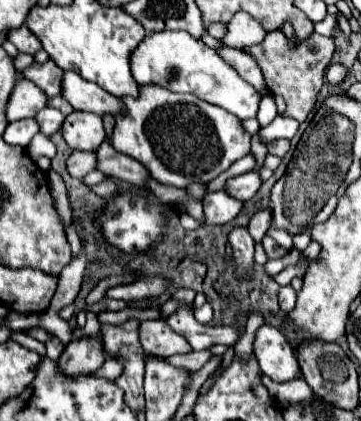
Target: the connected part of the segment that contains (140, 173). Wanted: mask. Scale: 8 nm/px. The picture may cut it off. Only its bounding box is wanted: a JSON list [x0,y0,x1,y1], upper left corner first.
[97,141,151,189]

